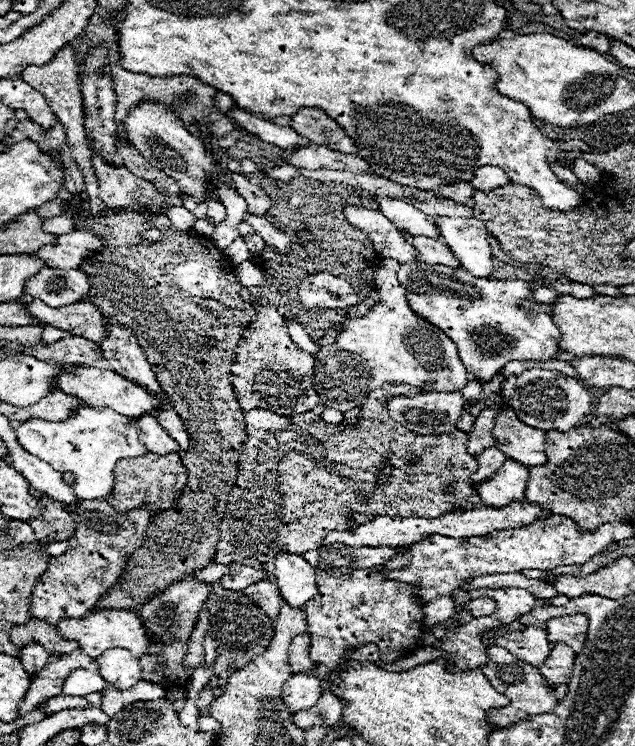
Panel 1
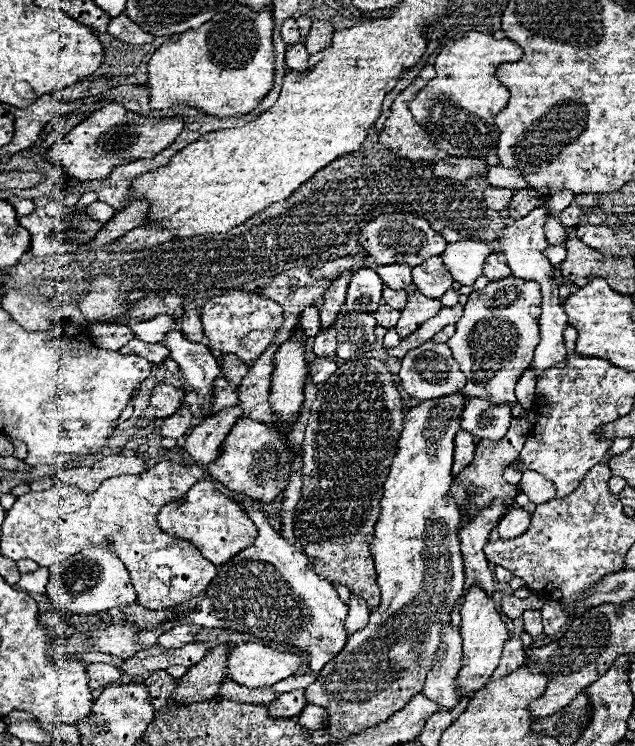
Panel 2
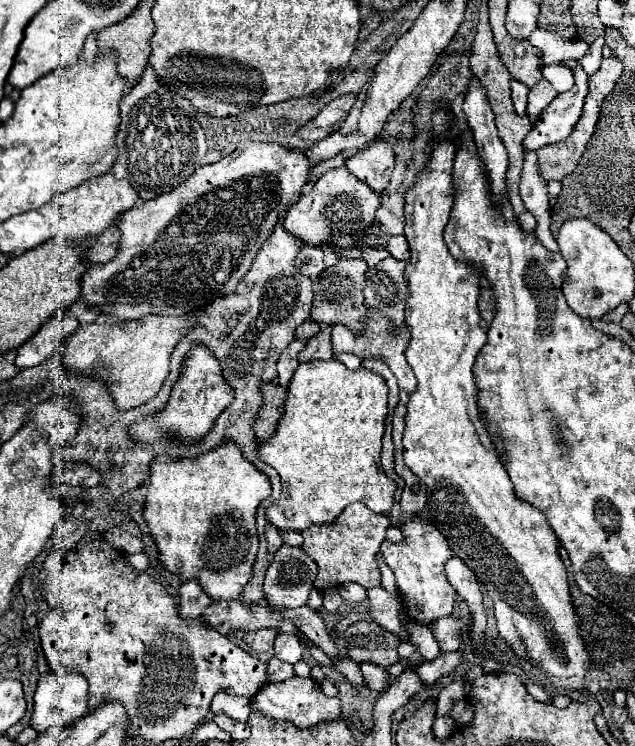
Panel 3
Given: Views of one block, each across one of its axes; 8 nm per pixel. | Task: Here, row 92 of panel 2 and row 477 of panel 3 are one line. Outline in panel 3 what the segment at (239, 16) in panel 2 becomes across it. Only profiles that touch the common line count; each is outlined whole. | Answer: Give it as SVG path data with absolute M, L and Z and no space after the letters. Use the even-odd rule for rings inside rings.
M222 444L216 452L196 460L168 460L156 456L150 464L150 484L144 502L144 520L156 542L160 564L180 580L198 580L212 600L238 600L244 584L252 576L252 564L258 548L256 508L270 496L268 476L260 474L240 456L236 444Z

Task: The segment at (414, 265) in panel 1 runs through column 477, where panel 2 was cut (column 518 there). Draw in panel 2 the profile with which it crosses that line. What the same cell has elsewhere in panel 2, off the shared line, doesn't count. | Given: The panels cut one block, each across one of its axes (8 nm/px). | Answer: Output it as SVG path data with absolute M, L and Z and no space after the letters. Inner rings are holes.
M508 276L490 282L484 290L468 296L462 318L456 322L456 334L448 338L454 360L470 382L464 394L470 398L484 398L496 404L516 402L514 386L524 370L530 368L538 344L538 318L540 318L540 286L534 280L520 280Z

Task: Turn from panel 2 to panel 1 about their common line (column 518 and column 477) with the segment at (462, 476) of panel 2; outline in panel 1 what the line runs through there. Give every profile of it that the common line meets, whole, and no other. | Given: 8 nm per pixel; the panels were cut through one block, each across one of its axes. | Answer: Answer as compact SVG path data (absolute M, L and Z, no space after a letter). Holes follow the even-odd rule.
M484 408L476 422L474 422L474 428L468 432L468 454L476 456L478 452L482 452L484 448L490 448L494 446L494 438L492 438L492 428L494 428L494 420L496 420L496 410L492 408Z

